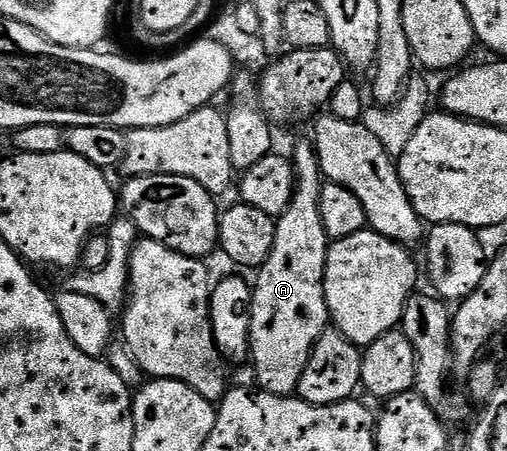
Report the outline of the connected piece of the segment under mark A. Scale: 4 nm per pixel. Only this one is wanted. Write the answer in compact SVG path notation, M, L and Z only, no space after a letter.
M306 141L306 143L300 144L295 149L294 155L292 154L292 162L294 165L294 196L288 205L288 209L284 209L284 213L277 216L276 241L272 245L272 253L268 257L268 261L257 272L258 280L253 280L252 298L250 300L250 359L252 364L254 363L254 375L258 378L257 386L273 395L285 395L287 397L293 396L297 392L300 377L308 365L308 357L312 353L316 341L322 336L323 331L327 330L330 318L330 310L326 308L326 298L324 297L324 273L326 272L328 240L324 233L324 223L320 221L320 193L322 192L324 176L322 174L322 166L318 160L318 152L313 142Z

